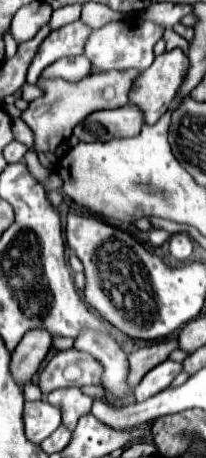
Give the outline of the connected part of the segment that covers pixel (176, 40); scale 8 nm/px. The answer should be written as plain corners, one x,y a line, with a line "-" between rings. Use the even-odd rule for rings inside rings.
167,28
167,30
165,30
163,40
165,40
165,44
167,44
167,50
181,48
183,52
187,52
187,40
185,40
185,38
181,38
179,34
175,34
171,28

